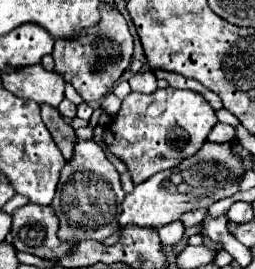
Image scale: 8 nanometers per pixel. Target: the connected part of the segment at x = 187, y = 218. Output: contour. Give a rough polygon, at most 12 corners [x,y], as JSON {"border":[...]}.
{"border":[[207,208],[183,212],[181,222],[185,228],[197,226],[205,216]]}

